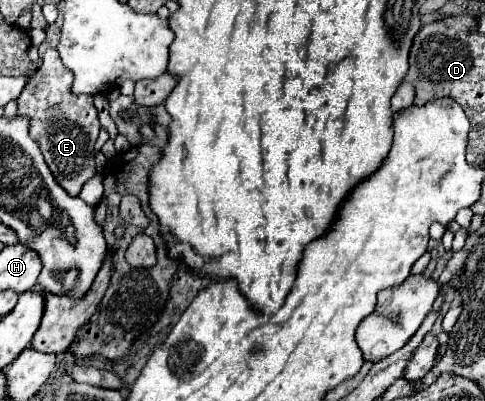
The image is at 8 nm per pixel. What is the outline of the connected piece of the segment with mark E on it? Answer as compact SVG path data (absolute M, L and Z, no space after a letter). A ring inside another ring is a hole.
M49 48L43 56L41 66L17 98L17 114L29 116L29 134L39 144L39 150L61 188L71 196L79 196L83 184L95 174L93 146L101 126L97 118L97 108L93 106L93 96L75 96L71 92L71 84L71 70L63 66L59 52L55 48Z

